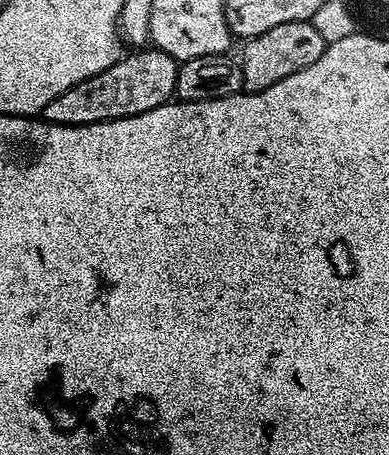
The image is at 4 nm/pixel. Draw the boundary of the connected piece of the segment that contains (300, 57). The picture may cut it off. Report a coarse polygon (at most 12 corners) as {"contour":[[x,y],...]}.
{"contour":[[308,20],[241,45],[242,86],[259,92],[312,66],[327,42]]}

